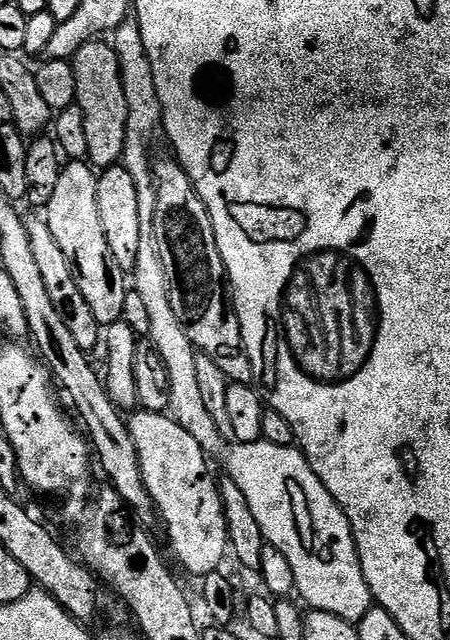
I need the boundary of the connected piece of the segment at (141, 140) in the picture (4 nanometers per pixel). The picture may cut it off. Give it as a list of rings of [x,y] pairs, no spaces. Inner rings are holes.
[[[129,16],[113,32],[113,45],[117,52],[117,60],[121,68],[121,88],[125,88],[125,104],[127,105],[127,123],[125,124],[125,148],[121,159],[122,166],[133,176],[133,184],[137,187],[138,215],[141,220],[141,249],[137,252],[137,264],[133,271],[133,291],[142,297],[149,316],[149,341],[161,352],[161,360],[165,360],[165,368],[169,368],[169,414],[175,419],[193,440],[205,452],[227,454],[226,477],[241,488],[245,500],[249,500],[249,508],[257,524],[261,524],[263,541],[266,545],[277,548],[285,560],[293,568],[293,580],[297,594],[308,602],[311,610],[333,612],[333,616],[341,616],[341,620],[358,624],[373,605],[371,589],[363,575],[359,553],[355,547],[355,537],[351,531],[345,512],[333,500],[333,496],[321,484],[321,480],[313,472],[302,450],[295,446],[269,444],[262,440],[258,442],[227,442],[217,432],[217,424],[213,424],[213,416],[205,412],[205,400],[201,400],[201,392],[197,385],[197,351],[195,345],[185,336],[185,328],[181,328],[181,320],[173,312],[173,303],[169,301],[169,280],[165,280],[165,267],[161,265],[161,252],[157,252],[157,183],[151,158],[151,141],[155,133],[163,130],[163,109],[157,96],[157,80],[153,80],[153,64],[145,52],[145,40],[141,40],[141,28],[134,16]]]

